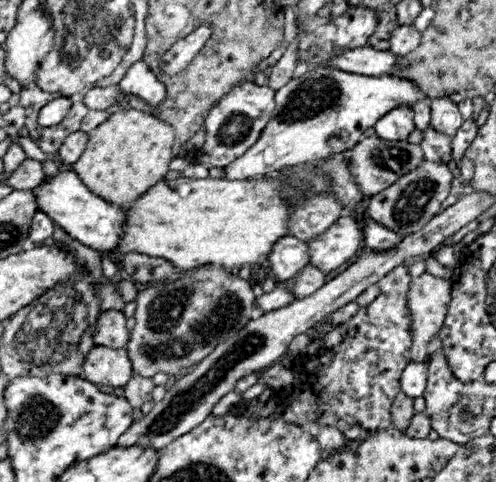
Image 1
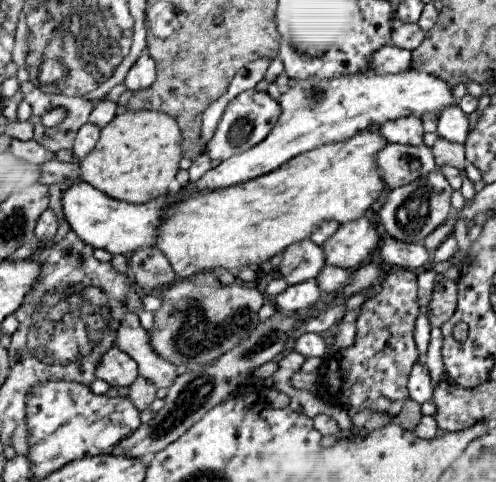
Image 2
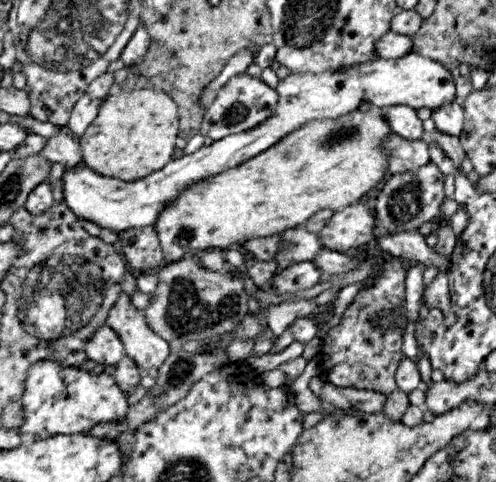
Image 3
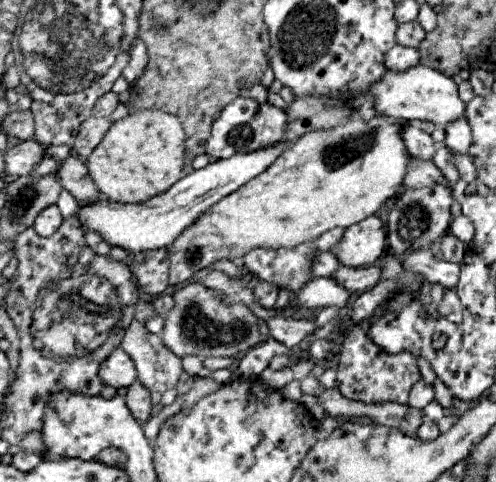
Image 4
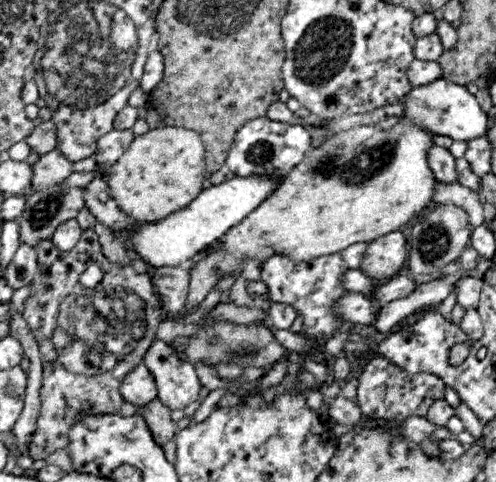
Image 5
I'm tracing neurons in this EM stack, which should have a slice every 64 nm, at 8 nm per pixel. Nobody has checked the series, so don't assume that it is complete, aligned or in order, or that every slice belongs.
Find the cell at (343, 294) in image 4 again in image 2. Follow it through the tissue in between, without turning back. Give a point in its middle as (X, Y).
(294, 298)

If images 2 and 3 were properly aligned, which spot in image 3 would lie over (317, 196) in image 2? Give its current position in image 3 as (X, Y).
(310, 180)

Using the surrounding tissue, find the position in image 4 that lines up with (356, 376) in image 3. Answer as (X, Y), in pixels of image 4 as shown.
(369, 391)

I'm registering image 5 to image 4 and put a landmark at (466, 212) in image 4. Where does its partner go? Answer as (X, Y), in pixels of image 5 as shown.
(486, 226)

